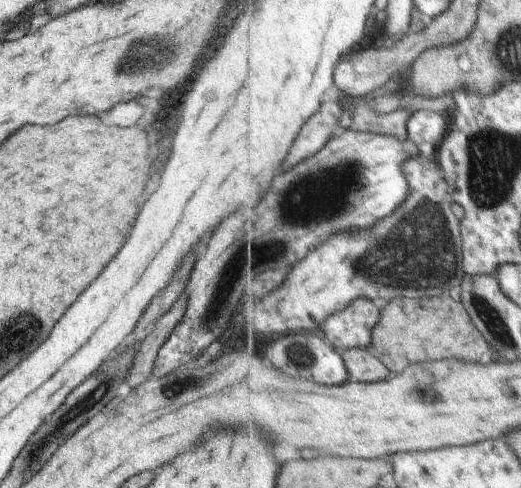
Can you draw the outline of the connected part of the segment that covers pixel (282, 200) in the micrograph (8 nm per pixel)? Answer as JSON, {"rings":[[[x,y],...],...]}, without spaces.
{"rings":[[[352,126],[345,131],[340,130],[337,137],[333,137],[331,143],[327,143],[317,155],[299,163],[299,169],[293,167],[285,171],[281,177],[277,175],[271,191],[263,197],[257,209],[239,209],[237,213],[227,217],[201,247],[192,263],[182,290],[184,297],[188,298],[186,308],[168,339],[159,347],[151,376],[163,377],[179,366],[190,365],[195,357],[214,341],[233,341],[234,337],[227,335],[234,335],[243,289],[247,283],[255,283],[259,273],[271,268],[289,269],[297,265],[297,262],[303,261],[312,249],[324,244],[333,233],[349,231],[351,228],[374,228],[375,221],[395,212],[411,192],[408,179],[401,169],[404,161],[409,158],[412,156],[405,153],[401,139],[385,134],[370,134],[355,130]]]}

